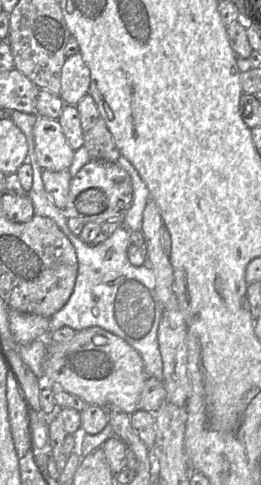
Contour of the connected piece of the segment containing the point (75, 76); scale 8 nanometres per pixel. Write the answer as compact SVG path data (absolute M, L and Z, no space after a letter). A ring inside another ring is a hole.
M82 55L66 58L62 66L60 97L65 105L77 103L89 92L90 70Z

